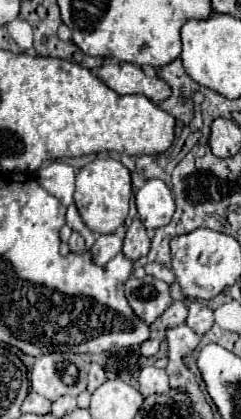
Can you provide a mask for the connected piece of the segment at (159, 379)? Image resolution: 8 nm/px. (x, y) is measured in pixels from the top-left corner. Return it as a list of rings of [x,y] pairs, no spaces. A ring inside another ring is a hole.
[[[145,367],[139,373],[139,389],[141,393],[147,395],[163,395],[169,393],[169,377],[165,369],[157,367]]]

